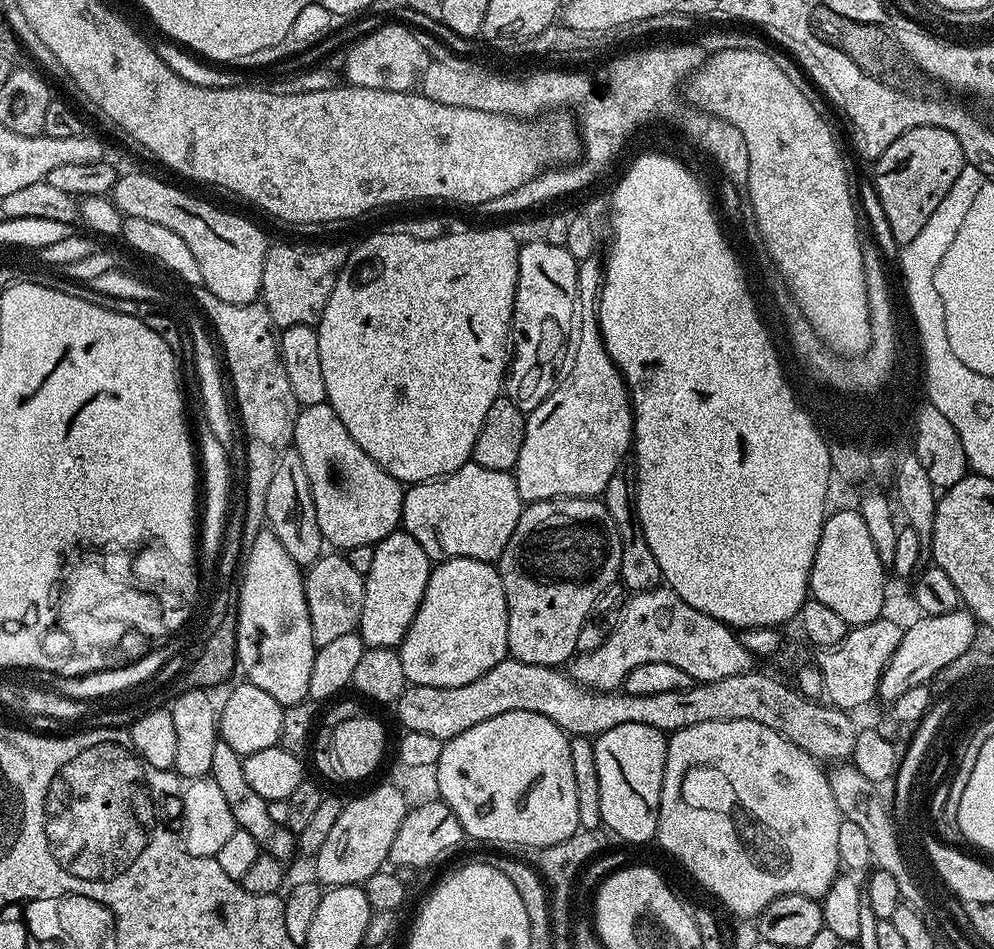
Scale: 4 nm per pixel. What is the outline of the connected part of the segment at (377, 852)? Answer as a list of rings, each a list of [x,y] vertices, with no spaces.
[[[384,782],[377,786],[373,792],[368,792],[365,796],[356,796],[352,801],[345,803],[338,814],[338,822],[334,822],[326,842],[322,842],[322,850],[314,857],[316,864],[315,879],[321,885],[328,888],[337,888],[347,884],[363,885],[364,881],[370,878],[370,874],[381,871],[388,864],[390,846],[394,843],[394,838],[398,835],[398,826],[402,826],[404,816],[408,813],[409,804],[403,797],[401,790],[391,782]]]

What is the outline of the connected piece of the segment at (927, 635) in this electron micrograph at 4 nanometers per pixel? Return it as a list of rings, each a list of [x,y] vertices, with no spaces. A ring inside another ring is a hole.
[[[957,610],[950,614],[938,614],[937,616],[921,615],[919,619],[904,628],[902,638],[898,642],[898,650],[894,652],[882,674],[878,693],[881,701],[897,700],[902,698],[902,694],[906,694],[906,690],[919,684],[928,684],[938,674],[940,668],[954,662],[977,643],[978,621],[967,610]]]

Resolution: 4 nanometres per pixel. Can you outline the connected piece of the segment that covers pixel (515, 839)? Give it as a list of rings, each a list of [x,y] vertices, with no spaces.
[[[514,710],[510,714],[498,714],[498,718],[490,718],[486,722],[478,722],[478,726],[470,726],[462,734],[458,734],[452,740],[444,741],[444,749],[436,763],[438,772],[439,799],[458,818],[458,822],[464,828],[465,837],[476,840],[489,840],[492,844],[517,844],[521,850],[529,848],[541,848],[542,846],[554,846],[554,842],[562,842],[570,838],[580,828],[578,822],[578,790],[574,790],[574,765],[570,762],[569,737],[550,718],[546,718],[537,712],[526,710]]]

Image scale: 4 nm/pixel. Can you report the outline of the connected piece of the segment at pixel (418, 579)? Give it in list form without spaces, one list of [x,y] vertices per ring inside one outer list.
[[[394,531],[374,545],[374,563],[363,576],[364,609],[358,625],[360,636],[368,648],[395,649],[404,641],[414,614],[418,614],[418,606],[433,567],[426,550],[418,546],[409,532]]]

